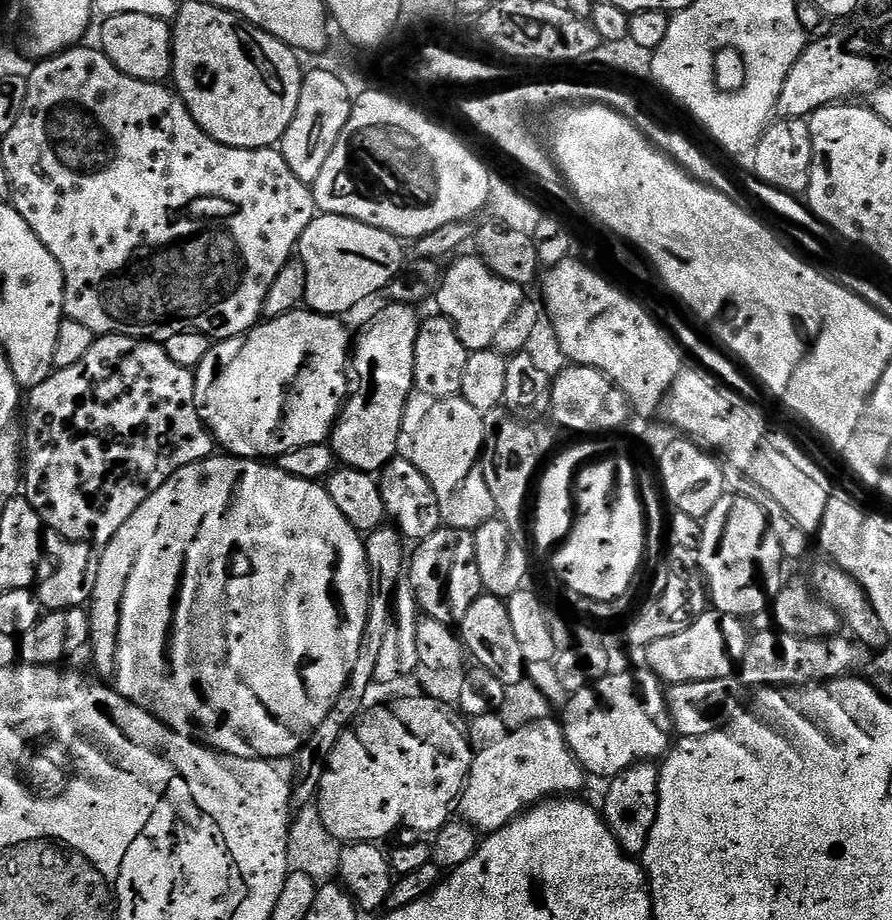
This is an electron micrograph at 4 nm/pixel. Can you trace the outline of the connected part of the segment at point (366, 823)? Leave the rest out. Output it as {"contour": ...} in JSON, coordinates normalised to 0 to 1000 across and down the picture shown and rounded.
{"contour":[[[454,754],[446,761],[436,761],[433,765],[423,765],[414,768],[389,795],[382,798],[381,804],[368,822],[363,832],[363,840],[361,841],[358,861],[353,865],[352,875],[360,883],[361,895],[365,898],[365,902],[377,913],[385,915],[387,918],[407,917],[409,915],[430,915],[434,909],[439,909],[443,904],[451,903],[452,900],[459,900],[462,904],[481,904],[481,907],[488,907],[493,903],[497,896],[502,895],[504,888],[508,886],[509,879],[512,877],[516,863],[520,859],[520,851],[525,849],[525,838],[529,832],[531,821],[526,797],[521,792],[520,796],[516,792],[516,787],[511,784],[512,775],[503,766],[474,754],[467,754],[467,757],[462,755]]]}

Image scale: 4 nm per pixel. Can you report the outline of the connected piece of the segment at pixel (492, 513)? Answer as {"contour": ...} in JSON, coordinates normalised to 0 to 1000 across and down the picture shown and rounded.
{"contour":[[[463,425],[462,432],[455,437],[455,446],[451,450],[451,467],[446,476],[446,496],[447,499],[460,502],[460,507],[469,507],[469,511],[473,511],[473,515],[478,515],[478,524],[482,524],[482,528],[487,528],[487,533],[491,537],[491,554],[496,554],[496,563],[498,570],[503,574],[517,574],[524,578],[529,578],[536,572],[540,572],[540,567],[553,564],[556,561],[556,551],[554,550],[554,540],[549,538],[549,528],[545,528],[545,520],[538,510],[538,491],[543,488],[543,449],[531,446],[531,441],[527,441],[527,437],[522,437],[520,432],[506,430],[504,433],[487,433],[476,426]]]}

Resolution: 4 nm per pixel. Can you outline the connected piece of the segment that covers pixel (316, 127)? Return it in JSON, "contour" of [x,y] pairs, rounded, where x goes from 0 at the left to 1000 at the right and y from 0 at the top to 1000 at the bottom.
{"contour":[[[346,78],[336,88],[336,105],[334,120],[330,120],[330,128],[325,137],[321,137],[321,146],[314,151],[312,163],[321,172],[321,180],[339,193],[346,202],[353,201],[357,189],[361,189],[361,180],[365,180],[365,172],[370,172],[370,163],[379,154],[383,141],[395,123],[396,108],[389,100],[389,93],[374,79]]]}

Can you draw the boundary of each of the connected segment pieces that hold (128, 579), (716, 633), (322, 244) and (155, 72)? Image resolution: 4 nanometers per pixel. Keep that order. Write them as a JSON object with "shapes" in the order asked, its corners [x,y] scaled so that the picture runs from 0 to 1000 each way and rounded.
{"shapes":[[[[239,493],[231,500],[223,500],[213,507],[204,507],[204,511],[200,511],[187,524],[177,528],[177,533],[173,533],[173,537],[168,537],[168,541],[164,541],[164,546],[159,546],[159,550],[155,550],[155,554],[150,554],[150,559],[146,559],[146,563],[137,572],[137,576],[132,576],[132,580],[128,580],[128,585],[123,585],[123,589],[115,592],[113,600],[117,601],[113,604],[111,601],[110,612],[105,617],[108,636],[101,658],[103,671],[101,710],[103,709],[104,715],[108,716],[108,726],[113,730],[111,734],[113,736],[122,735],[126,738],[122,739],[124,747],[130,749],[132,755],[150,763],[150,767],[164,772],[173,780],[177,780],[191,793],[214,804],[221,804],[223,809],[230,809],[232,813],[239,813],[242,817],[252,817],[267,824],[289,824],[290,826],[321,826],[331,823],[336,813],[352,798],[353,791],[361,789],[361,785],[370,776],[370,772],[376,767],[376,761],[383,754],[383,750],[392,737],[397,720],[401,716],[407,685],[410,684],[413,655],[416,650],[416,626],[408,595],[409,584],[400,578],[399,573],[383,559],[383,554],[379,554],[379,550],[374,550],[374,541],[370,541],[368,532],[362,525],[343,520],[330,520],[330,515],[316,511],[305,502],[293,502],[290,499],[274,500],[270,496],[259,493]]],[[[791,663],[765,689],[751,689],[751,693],[738,693],[738,698],[728,700],[725,725],[749,746],[822,734],[839,705],[841,686],[834,678],[837,677],[833,673],[813,665]]],[[[355,234],[343,246],[334,266],[334,283],[343,293],[341,330],[362,343],[385,345],[385,339],[428,318],[454,290],[454,266],[433,250],[387,235]]],[[[132,15],[131,17],[120,18],[115,23],[118,26],[112,30],[111,51],[117,60],[132,72],[146,85],[151,87],[163,87],[169,91],[178,91],[187,88],[193,80],[193,33],[187,22],[178,22],[168,15]]]]}

